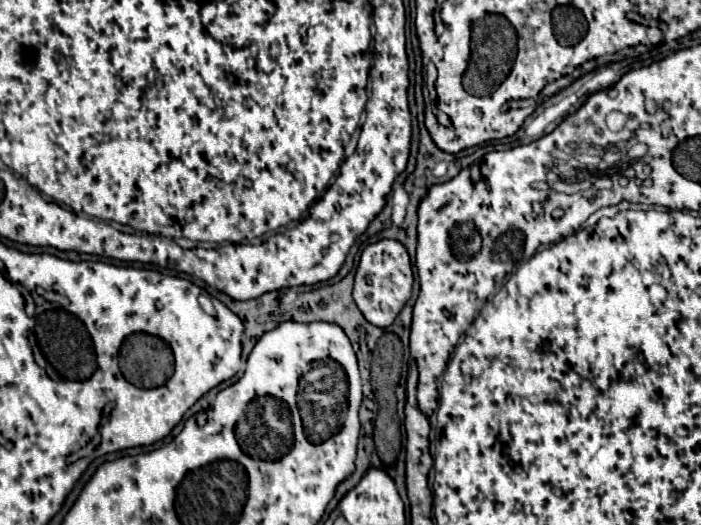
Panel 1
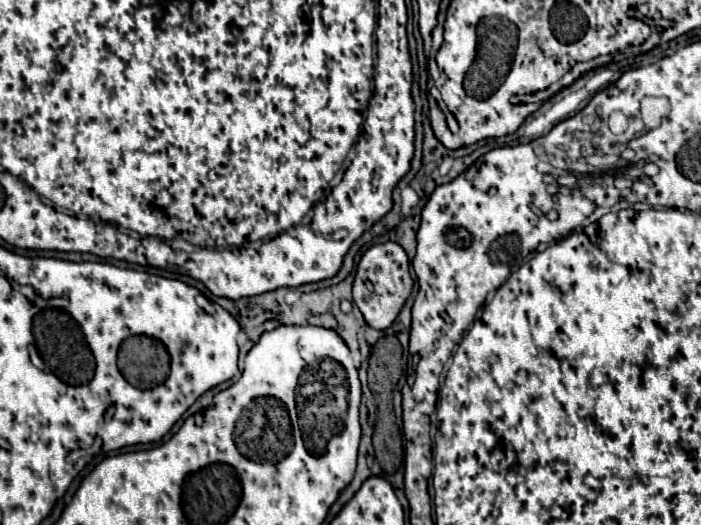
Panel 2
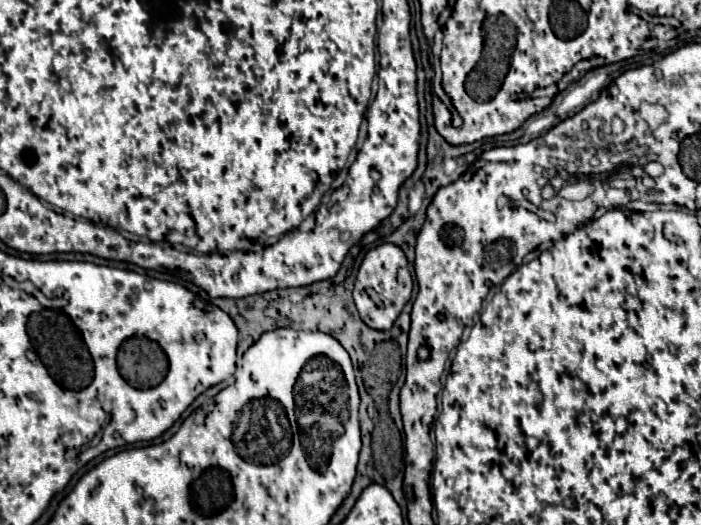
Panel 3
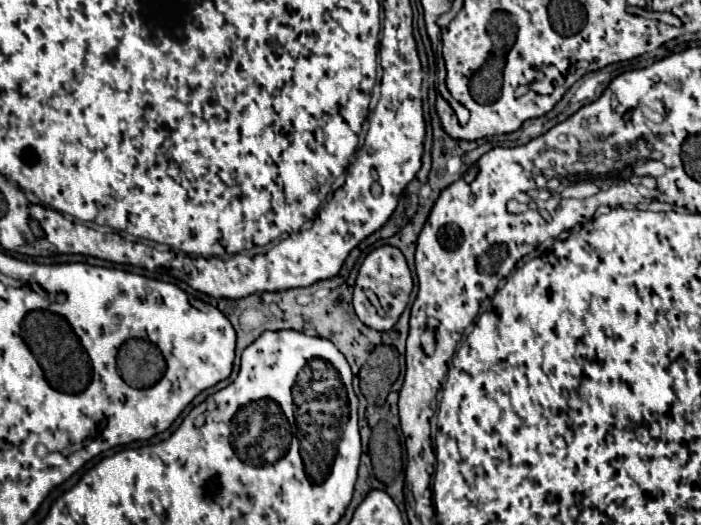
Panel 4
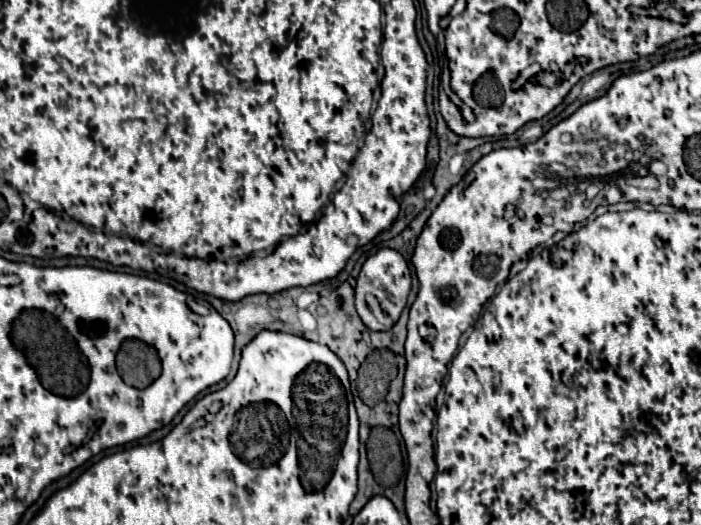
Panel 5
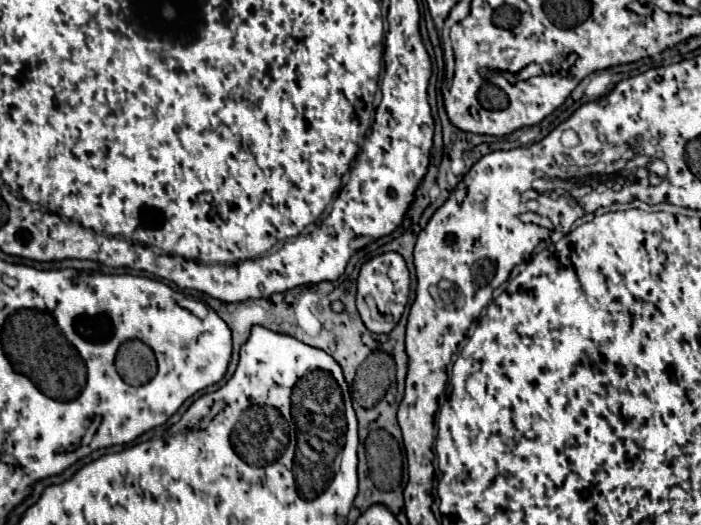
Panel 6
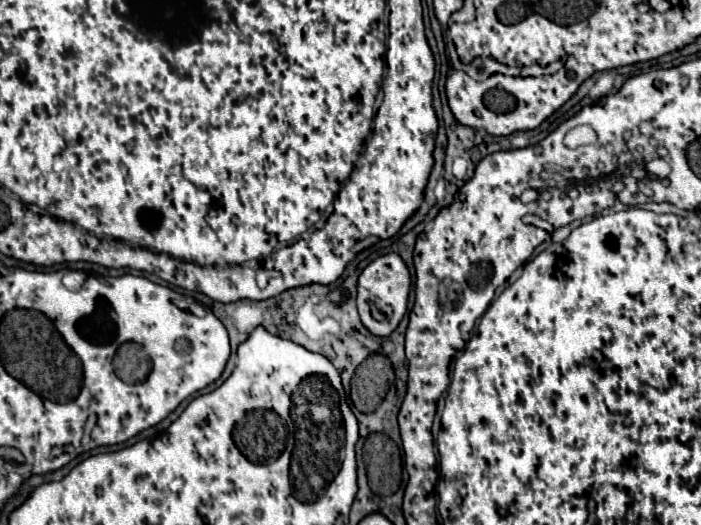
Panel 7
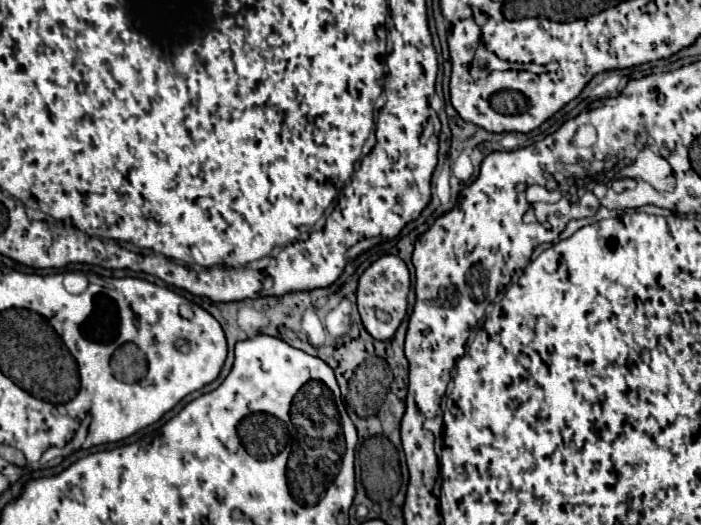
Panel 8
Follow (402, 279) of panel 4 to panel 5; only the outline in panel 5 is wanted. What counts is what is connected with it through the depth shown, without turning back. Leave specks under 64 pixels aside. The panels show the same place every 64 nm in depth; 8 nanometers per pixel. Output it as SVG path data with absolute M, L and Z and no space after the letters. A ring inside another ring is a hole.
M384 248L384 250L376 252L374 256L370 256L364 262L360 276L356 280L356 310L362 318L362 322L370 330L390 330L398 322L398 318L408 302L410 286L412 286L410 284L410 270L408 270L408 264L400 252ZM366 296L374 296L378 306L370 306Z

